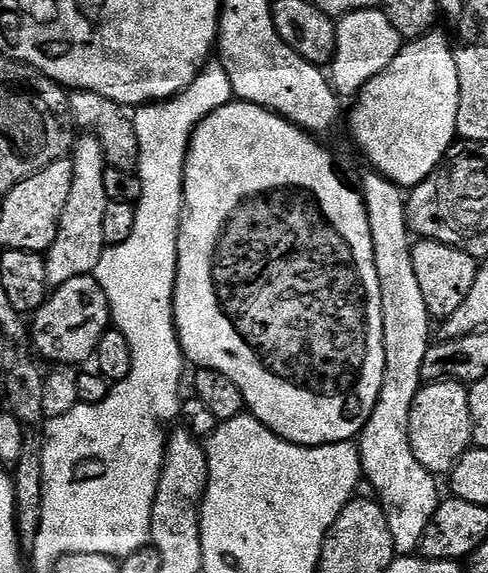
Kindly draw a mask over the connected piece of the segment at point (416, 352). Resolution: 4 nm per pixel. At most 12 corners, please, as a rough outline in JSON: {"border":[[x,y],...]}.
{"border":[[363,177],[385,375],[357,444],[396,554],[441,500],[409,443],[433,318],[404,190]]}

